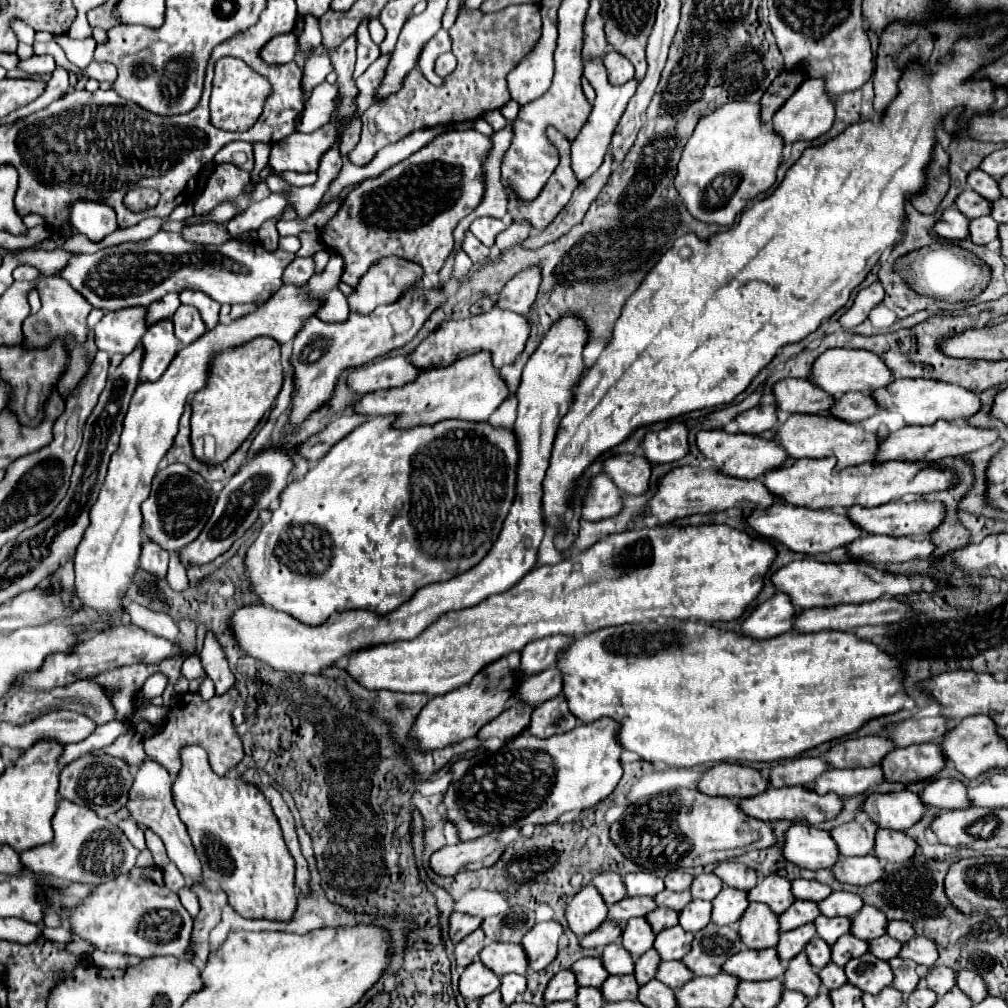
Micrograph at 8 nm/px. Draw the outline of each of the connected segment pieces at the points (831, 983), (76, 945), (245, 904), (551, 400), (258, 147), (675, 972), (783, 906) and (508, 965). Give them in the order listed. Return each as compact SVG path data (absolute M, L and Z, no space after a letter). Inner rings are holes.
M828 963L826 967L822 967L818 971L818 977L820 977L820 981L822 981L822 985L826 989L836 989L836 987L840 987L840 985L846 983L844 969L838 967L838 965L834 965L834 963Z
M74 939L74 941L66 943L66 949L70 953L76 953L76 955L92 955L94 945L90 941L84 941L84 939Z
M184 747L180 751L182 767L172 785L174 805L182 823L188 829L196 857L200 857L204 881L214 881L228 895L228 903L244 919L272 919L290 921L296 911L296 887L294 887L294 859L282 839L280 823L272 813L266 797L240 777L220 777L212 771L206 751L200 747Z
M574 315L562 317L562 321L554 323L550 333L544 337L540 347L528 359L522 383L516 391L518 399L518 419L514 425L514 435L518 439L518 477L516 477L516 499L510 507L510 513L504 521L504 527L488 551L488 555L470 571L460 573L444 583L432 583L416 591L416 595L404 603L400 609L388 615L376 615L368 611L344 611L328 617L324 625L304 625L294 617L288 617L282 611L274 611L260 603L248 603L236 609L228 619L232 635L238 647L264 661L272 669L286 673L320 673L320 669L334 665L340 657L348 657L350 653L380 645L392 643L398 639L412 639L422 633L422 629L434 623L440 615L466 609L490 595L504 593L512 585L516 585L526 573L530 573L536 565L536 555L540 541L544 537L544 513L542 513L542 481L548 469L552 441L556 437L558 425L562 417L574 403L574 389L582 377L582 351L586 347L586 329L580 319Z
M252 143L252 147L254 147L254 157L256 157L256 165L254 165L254 171L252 171L252 181L260 181L258 175L268 163L268 149L270 149L270 145L268 143Z
M668 961L668 963L658 965L656 979L676 991L676 989L680 989L684 983L688 983L692 979L692 973L690 973L690 969L686 969L684 963Z
M768 875L754 889L750 889L748 901L764 903L776 915L782 915L794 903L794 895L790 891L790 881L780 875Z
M488 943L480 951L478 957L494 973L496 971L524 971L522 975L526 975L526 969L528 969L528 959L526 959L522 945Z

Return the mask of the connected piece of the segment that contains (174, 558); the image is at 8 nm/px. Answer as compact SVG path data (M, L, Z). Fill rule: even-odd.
M180 553L170 555L170 567L168 567L168 583L172 585L174 591L184 591L188 587L188 577L186 577L186 567L180 561Z

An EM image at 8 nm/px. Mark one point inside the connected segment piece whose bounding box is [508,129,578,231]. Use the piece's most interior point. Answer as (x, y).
(555, 195)

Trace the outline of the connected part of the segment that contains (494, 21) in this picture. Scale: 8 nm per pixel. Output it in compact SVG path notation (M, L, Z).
M460 1L458 19L448 33L458 67L444 77L440 87L428 83L428 79L414 69L414 73L404 77L400 91L368 107L362 115L360 141L356 149L348 153L352 163L366 165L384 145L400 141L416 129L472 121L506 105L510 101L506 75L536 47L542 33L540 9L536 5L508 5L508 9L500 13L480 13L478 9L466 9L464 1Z

